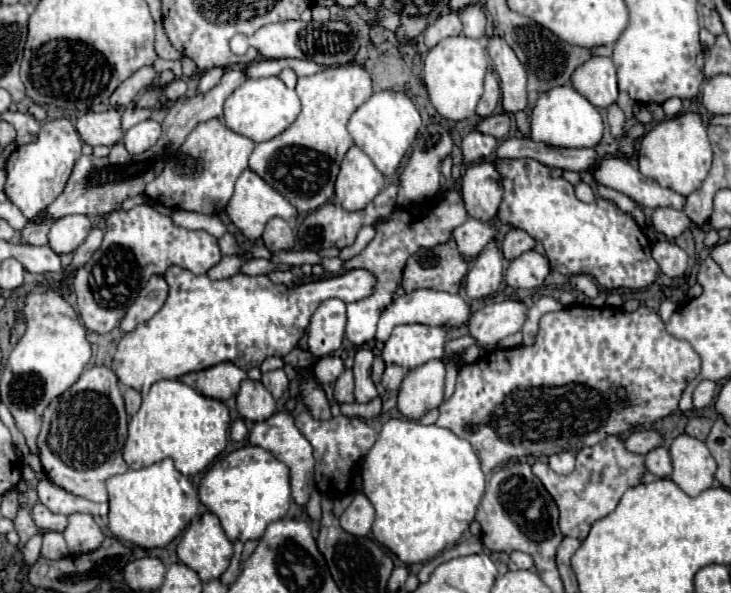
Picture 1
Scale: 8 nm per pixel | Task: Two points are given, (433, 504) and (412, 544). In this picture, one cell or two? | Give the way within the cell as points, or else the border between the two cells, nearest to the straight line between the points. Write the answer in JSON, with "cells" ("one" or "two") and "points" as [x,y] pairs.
{"cells":"one","points":[[430,533]]}

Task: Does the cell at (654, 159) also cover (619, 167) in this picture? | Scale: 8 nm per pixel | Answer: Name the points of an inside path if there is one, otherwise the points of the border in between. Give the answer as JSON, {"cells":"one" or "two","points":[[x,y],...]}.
{"cells":"two","points":[[637,165],[639,171],[644,176],[655,180],[660,186],[674,190],[674,192],[685,197]]}

